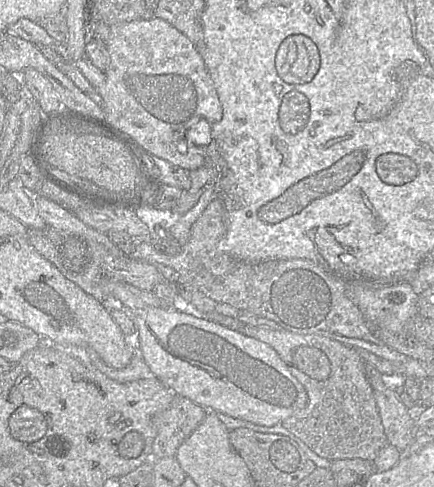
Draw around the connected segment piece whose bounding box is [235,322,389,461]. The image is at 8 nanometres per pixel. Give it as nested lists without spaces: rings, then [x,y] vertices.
[[[243,322],[242,325],[242,328],[235,331],[272,347],[292,375],[305,388],[308,396],[307,406],[284,419],[280,424],[300,438],[312,451],[328,460],[360,458],[373,461],[380,450],[389,444],[379,416],[374,391],[364,373],[364,361],[356,349],[319,334],[302,335],[252,326]]]

